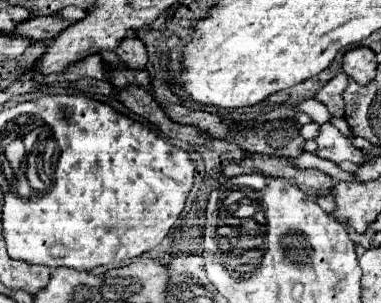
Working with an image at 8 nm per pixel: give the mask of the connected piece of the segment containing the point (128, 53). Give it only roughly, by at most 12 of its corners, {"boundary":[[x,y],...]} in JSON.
{"boundary":[[125,37],[117,49],[101,51],[111,65],[143,69],[147,49],[137,37]]}

